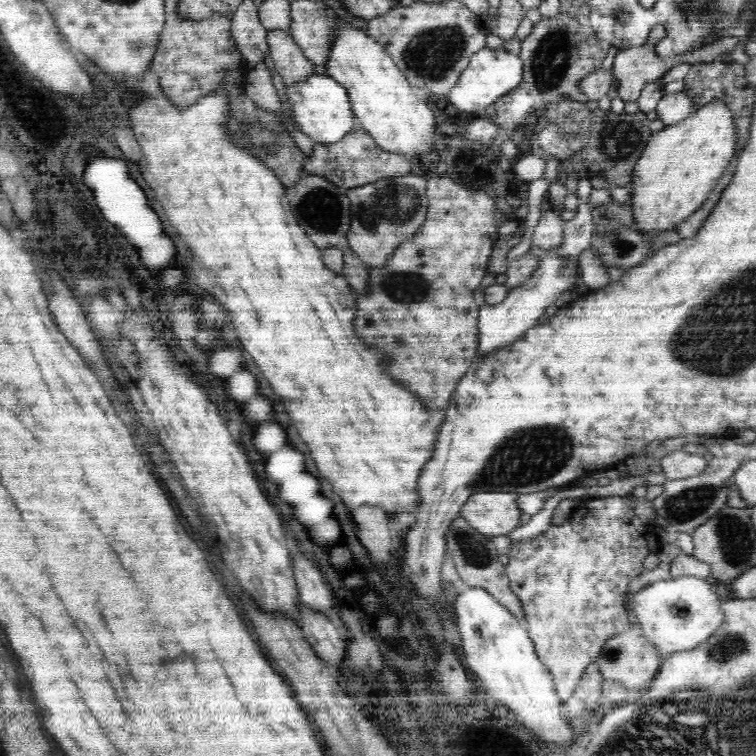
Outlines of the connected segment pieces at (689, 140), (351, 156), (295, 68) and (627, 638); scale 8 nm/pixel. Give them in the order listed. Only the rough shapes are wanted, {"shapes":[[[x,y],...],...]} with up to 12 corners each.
{"shapes":[[[715,100],[647,140],[634,224],[693,215],[733,167],[736,123]],[[355,128],[313,146],[304,175],[343,191],[411,172]],[[268,31],[270,60],[286,85],[318,70],[286,31]],[[638,624],[595,660],[603,680],[648,686],[660,654]]]}

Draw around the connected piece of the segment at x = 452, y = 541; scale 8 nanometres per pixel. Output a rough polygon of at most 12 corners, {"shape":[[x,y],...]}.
{"shape":[[456,518],[445,547],[462,582],[518,620],[524,605],[489,537]]}

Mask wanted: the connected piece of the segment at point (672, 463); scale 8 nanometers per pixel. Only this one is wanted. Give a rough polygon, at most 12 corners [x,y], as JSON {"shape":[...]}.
{"shape":[[670,452],[658,461],[667,479],[698,476],[708,466],[702,453]]}

